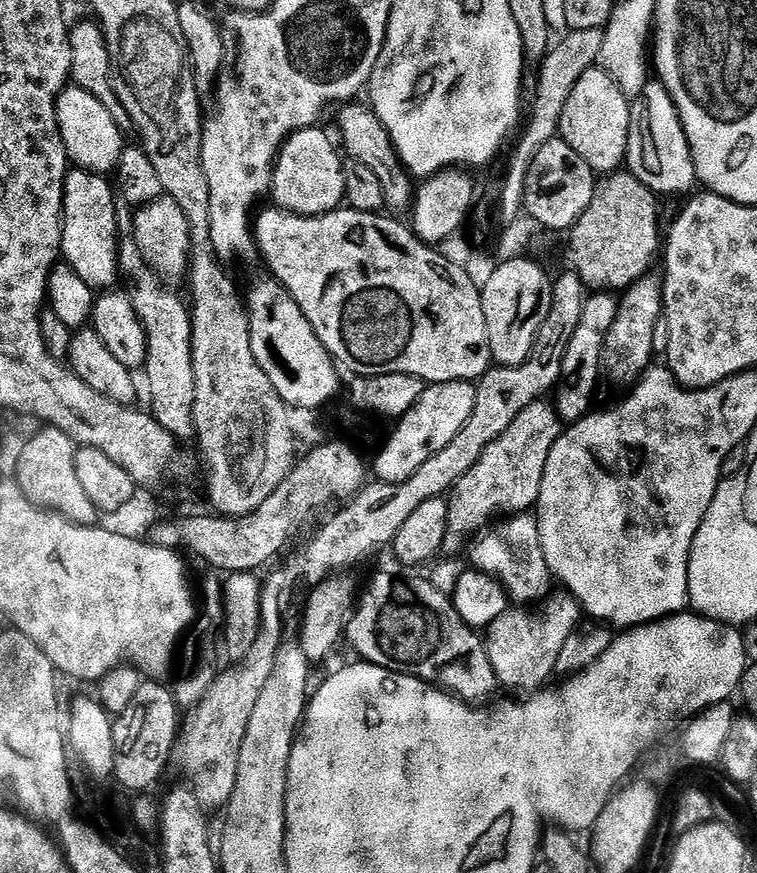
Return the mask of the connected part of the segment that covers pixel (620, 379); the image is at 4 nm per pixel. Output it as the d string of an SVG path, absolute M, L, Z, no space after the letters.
M647 274L635 284L630 285L619 297L620 309L614 318L614 326L610 326L610 334L606 334L604 343L604 359L602 361L602 372L616 384L635 385L643 377L644 373L653 367L652 355L656 352L656 327L661 327L662 317L665 315L665 281L659 276Z

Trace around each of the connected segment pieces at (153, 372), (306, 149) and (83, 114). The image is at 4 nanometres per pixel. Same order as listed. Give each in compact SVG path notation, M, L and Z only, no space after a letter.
M147 275L137 282L134 301L148 335L148 388L146 384L146 392L152 395L150 411L153 418L162 426L166 426L173 436L183 438L183 436L189 435L191 437L194 432L192 411L194 410L194 386L196 385L194 362L192 361L192 321L194 316L185 301L183 304L174 293L164 292L163 286L165 287L165 285L155 275Z
M304 128L293 133L283 144L275 166L275 207L295 212L297 216L321 216L323 212L337 211L345 203L345 192L350 181L347 175L344 177L345 157L337 141L332 141L321 128Z
M72 86L60 93L56 101L56 115L69 161L85 171L109 174L108 172L113 173L119 167L126 142L117 120L102 100L86 89Z

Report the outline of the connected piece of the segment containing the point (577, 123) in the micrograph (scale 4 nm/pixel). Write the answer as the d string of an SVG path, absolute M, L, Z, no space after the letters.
M592 67L581 76L574 86L569 101L562 112L559 139L565 140L597 174L617 171L627 161L628 139L632 106L616 85L614 78L602 67Z

